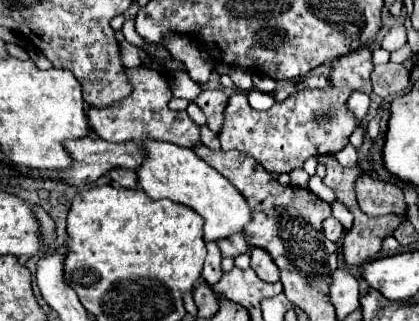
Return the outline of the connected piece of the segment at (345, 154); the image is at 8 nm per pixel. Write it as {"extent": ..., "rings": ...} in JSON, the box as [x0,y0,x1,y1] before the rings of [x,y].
{"extent":[334,143,358,167],"rings":[[[348,143],[348,145],[346,145],[340,153],[336,153],[334,157],[338,159],[338,163],[340,163],[342,167],[356,167],[358,155],[356,155],[356,149],[352,147],[352,143]]]}

